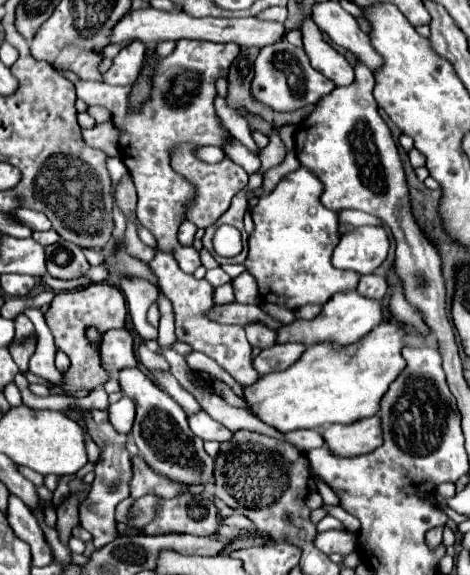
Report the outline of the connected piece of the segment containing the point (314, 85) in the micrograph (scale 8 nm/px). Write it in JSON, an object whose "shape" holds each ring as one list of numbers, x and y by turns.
{"shape":[[288,40,264,46,254,60,254,80,250,84,250,94,254,100,276,112,294,112,308,104,316,104,332,90,334,84,330,84,330,80,326,80,320,72,314,72,304,48,292,46]]}

